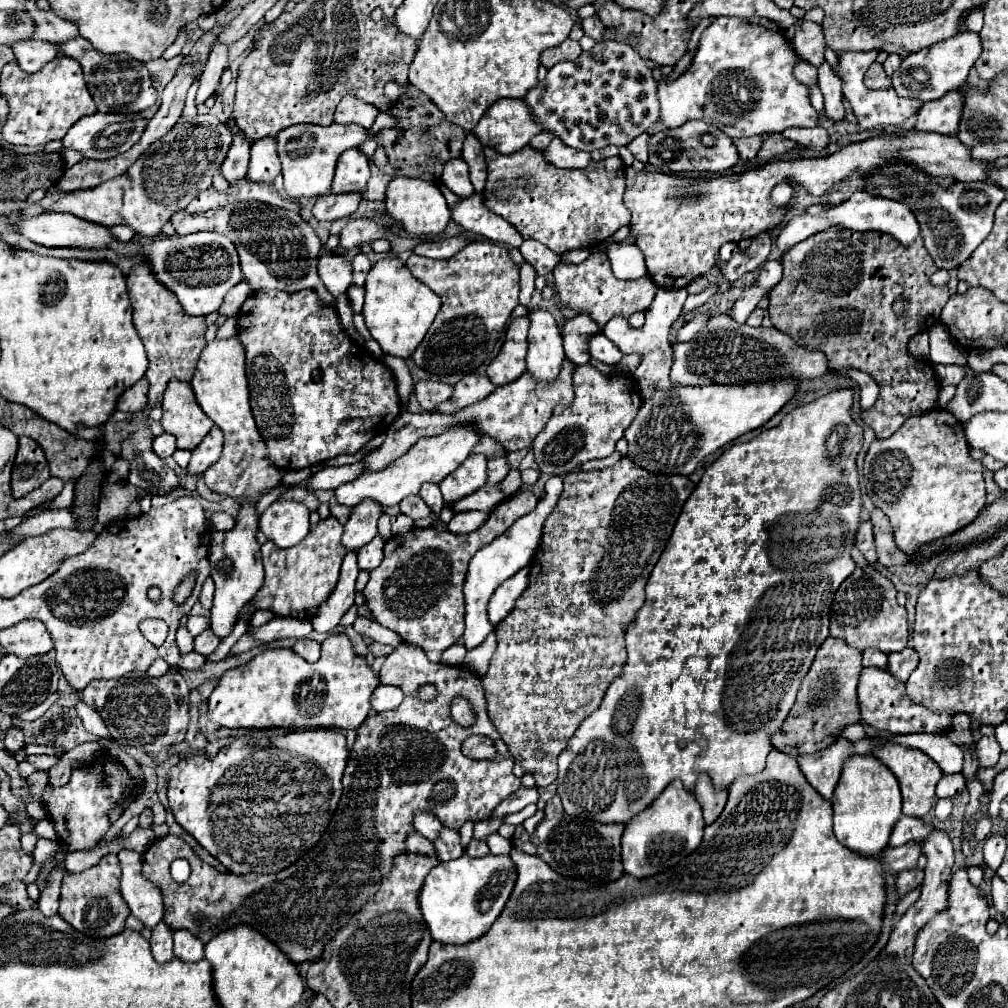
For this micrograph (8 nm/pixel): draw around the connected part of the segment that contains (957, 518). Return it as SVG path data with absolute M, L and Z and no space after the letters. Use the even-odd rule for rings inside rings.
M941 408L909 418L885 440L873 440L865 456L863 476L867 496L891 520L897 548L917 564L929 558L919 558L915 552L969 526L987 504L983 466L969 456L963 424ZM905 458L913 470L905 470Z

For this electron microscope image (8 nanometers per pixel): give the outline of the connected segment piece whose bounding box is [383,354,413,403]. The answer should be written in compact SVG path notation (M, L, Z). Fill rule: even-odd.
M385 354L383 362L385 362L385 364L391 368L391 371L394 372L393 375L397 382L397 391L401 403L405 402L409 399L410 394L413 391L412 377L405 360Z

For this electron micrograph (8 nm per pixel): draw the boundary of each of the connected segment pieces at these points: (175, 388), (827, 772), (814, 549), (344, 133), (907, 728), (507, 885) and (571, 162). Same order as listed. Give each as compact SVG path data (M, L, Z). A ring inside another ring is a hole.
M171 380L163 396L163 418L165 432L177 438L177 448L193 450L213 428L211 418L195 402L195 394L189 382Z
M839 738L835 744L831 744L827 750L821 750L819 754L805 754L797 758L807 782L827 800L833 796L843 762L853 754L849 746L851 744L845 738Z
M833 390L809 404L791 410L779 426L761 432L749 442L733 444L711 466L707 466L703 478L687 498L681 516L677 518L677 524L673 528L673 534L651 572L645 588L645 604L637 612L633 624L627 626L627 662L623 666L623 676L617 676L611 682L601 706L579 724L567 748L559 754L557 794L567 814L595 822L625 824L637 812L645 810L673 780L681 780L687 790L693 790L699 772L707 772L715 786L731 786L737 776L757 774L765 768L765 758L773 750L771 734L785 722L795 702L799 684L817 654L815 650L819 650L823 640L829 636L829 610L835 590L855 570L851 548L855 544L855 532L861 522L859 472L855 466L855 458L863 446L863 428L851 418L851 402L851 390Z
M295 124L277 134L277 152L283 164L285 192L289 198L301 196L321 196L331 188L331 180L335 174L335 164L341 152L347 148L357 148L367 138L365 130L355 124L331 124L331 126L315 126L315 124Z
M863 668L859 678L859 708L861 720L877 730L885 730L891 734L913 734L913 732L929 732L929 734L945 734L951 730L953 714L951 710L927 710L911 702L905 694L905 682L899 682L891 672L881 668Z
M463 854L457 860L441 862L429 872L419 894L419 904L435 940L443 944L467 944L481 938L499 918L513 888L515 864L511 856L487 854L483 858L471 858Z
M553 138L549 146L543 150L545 162L557 166L557 168L585 168L591 162L589 152L583 150L571 150L569 146L563 146L559 138Z

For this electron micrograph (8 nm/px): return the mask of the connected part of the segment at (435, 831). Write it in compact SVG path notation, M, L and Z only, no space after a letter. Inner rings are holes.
M415 814L415 830L419 830L425 838L435 842L441 830L441 822L433 814Z

